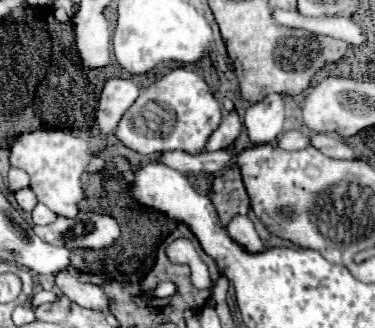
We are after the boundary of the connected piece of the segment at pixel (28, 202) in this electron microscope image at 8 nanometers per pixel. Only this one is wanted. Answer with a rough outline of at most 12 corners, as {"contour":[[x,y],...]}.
{"contour":[[30,188],[18,190],[18,206],[32,212],[36,206],[36,196]]}

